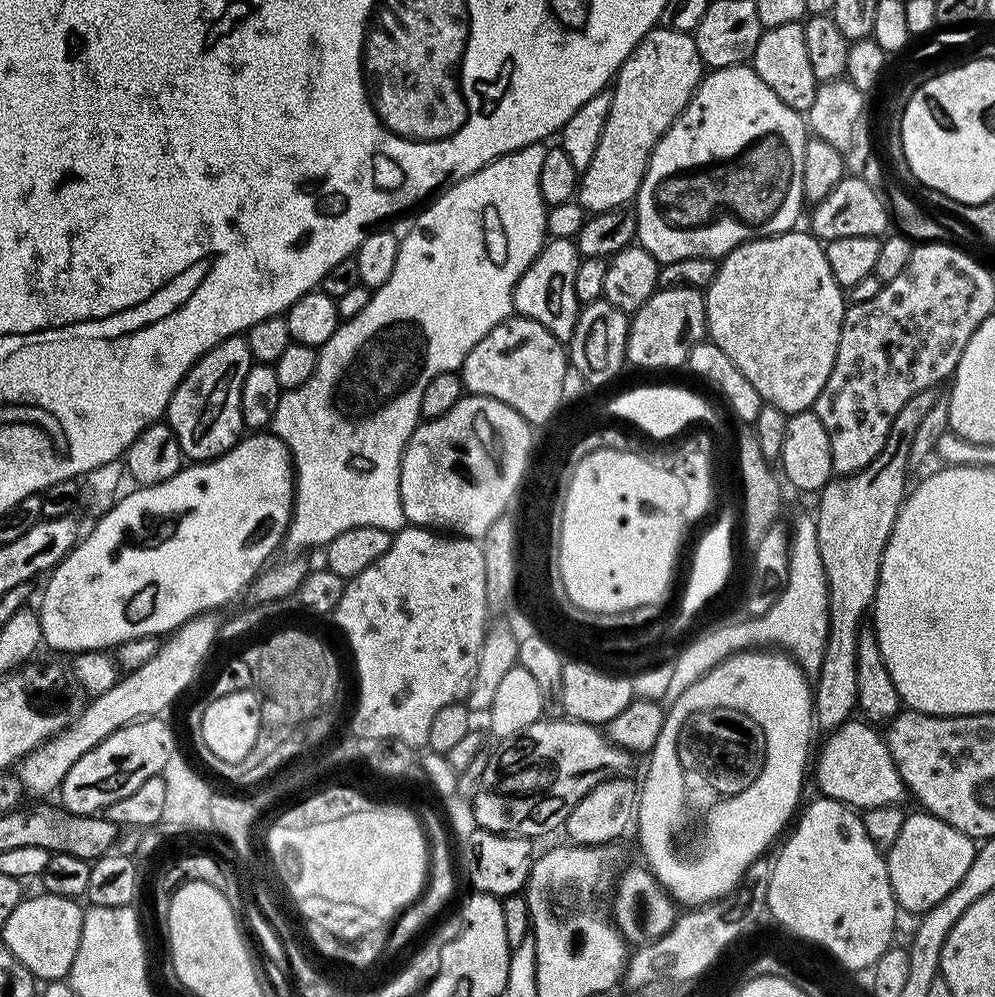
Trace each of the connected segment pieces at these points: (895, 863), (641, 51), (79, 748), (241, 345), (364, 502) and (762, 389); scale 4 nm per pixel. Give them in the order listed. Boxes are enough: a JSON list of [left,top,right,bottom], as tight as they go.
[[886,810,978,914],[578,26,705,213],[18,614,218,796],[166,335,254,462],[270,143,548,554],[704,231,846,414]]

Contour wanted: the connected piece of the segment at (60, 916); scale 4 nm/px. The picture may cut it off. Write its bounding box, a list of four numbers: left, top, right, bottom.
[2,895,85,981]

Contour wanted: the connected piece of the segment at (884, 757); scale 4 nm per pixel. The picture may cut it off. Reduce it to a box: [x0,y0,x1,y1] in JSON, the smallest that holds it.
[814,718,906,810]

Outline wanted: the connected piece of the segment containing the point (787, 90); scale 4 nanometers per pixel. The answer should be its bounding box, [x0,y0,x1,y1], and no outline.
[750,23,818,114]

